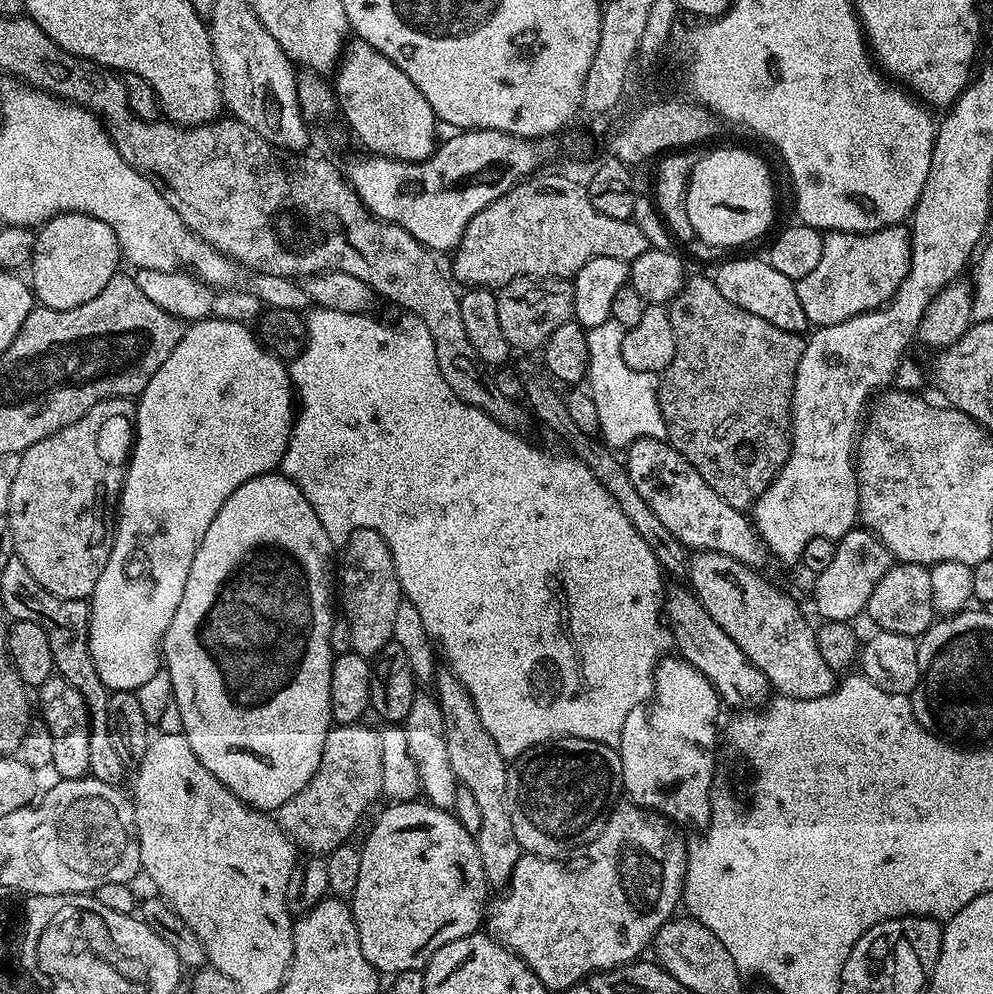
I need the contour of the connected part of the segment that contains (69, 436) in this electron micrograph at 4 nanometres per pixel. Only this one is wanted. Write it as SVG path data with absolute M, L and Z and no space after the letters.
M111 396L90 406L78 422L70 422L70 426L58 430L50 438L42 438L42 442L34 442L34 446L20 453L18 474L14 477L6 513L10 534L14 534L15 559L30 570L38 586L50 590L50 594L58 598L88 600L94 586L98 586L98 578L112 549L110 525L124 485L125 465L132 454L135 422L135 403L127 396Z

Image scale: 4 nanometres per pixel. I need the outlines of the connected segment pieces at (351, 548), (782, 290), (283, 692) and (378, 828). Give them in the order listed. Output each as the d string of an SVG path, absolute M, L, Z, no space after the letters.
M358 528L343 545L344 569L340 580L344 583L344 612L342 619L350 626L352 651L359 656L376 657L392 640L394 614L402 599L398 574L390 546L378 530Z
M767 259L728 260L714 272L714 279L718 290L722 290L722 295L730 298L734 306L742 306L742 310L750 310L750 314L766 318L766 322L778 326L778 330L801 334L809 331L806 310L802 310L802 302L798 302L796 281L786 278L786 274L781 274L779 270L774 270Z
M279 471L267 472L258 478L250 478L222 502L222 510L214 514L214 522L210 522L210 530L206 530L206 538L198 546L198 554L194 554L194 562L190 566L190 578L186 578L186 590L182 590L182 602L178 602L178 610L174 610L174 622L164 635L162 660L170 674L172 698L175 711L180 711L180 724L185 738L190 742L190 750L244 804L257 810L275 810L280 808L310 778L314 778L314 770L318 770L318 762L322 762L322 750L326 746L329 728L333 727L330 714L330 674L334 653L330 646L330 626L334 619L332 608L328 605L328 563L332 560L334 545L322 530L322 522L318 522L318 514L306 502L300 487L292 480L287 480Z
M419 799L392 802L387 806L389 808L377 818L372 833L360 848L358 886L350 903L366 962L373 964L381 974L395 974L402 970L423 969L446 942L466 938L477 931L486 916L490 885L484 877L475 839L449 809L436 808Z

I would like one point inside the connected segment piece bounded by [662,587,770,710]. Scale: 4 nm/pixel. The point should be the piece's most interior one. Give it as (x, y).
(700, 640)

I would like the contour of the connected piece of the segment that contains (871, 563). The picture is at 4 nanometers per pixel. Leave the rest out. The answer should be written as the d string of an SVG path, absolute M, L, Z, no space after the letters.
M863 526L851 528L837 543L834 562L830 562L826 570L815 573L816 585L812 588L812 600L816 603L819 619L855 621L855 616L867 609L870 594L874 594L874 586L882 582L882 574L886 574L893 563L893 553L888 551L888 545L881 537Z

